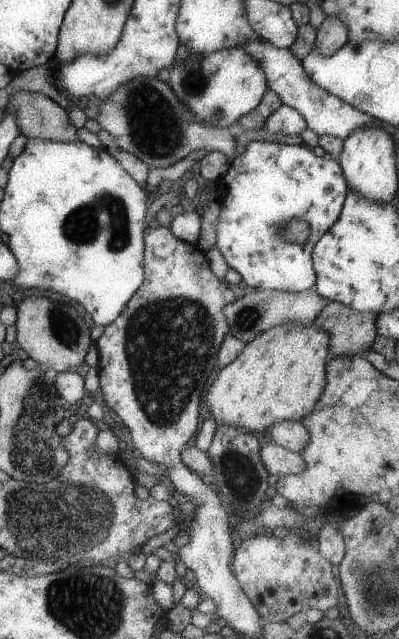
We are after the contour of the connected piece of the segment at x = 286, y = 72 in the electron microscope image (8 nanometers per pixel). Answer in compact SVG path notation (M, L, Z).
M258 38L249 40L242 48L250 53L253 59L259 62L264 69L267 85L278 93L284 105L291 106L302 113L307 127L317 132L319 136L332 135L345 141L356 129L363 127L374 127L377 121L368 113L359 111L349 102L330 94L327 90L320 88L305 72L303 64L289 49L279 49L264 40Z

